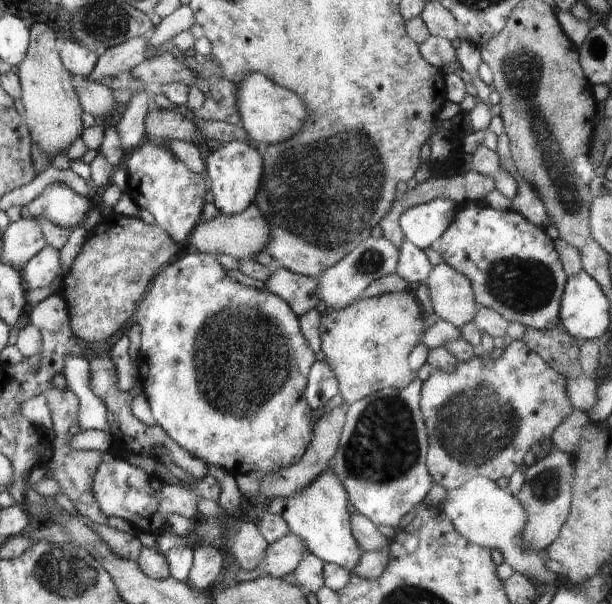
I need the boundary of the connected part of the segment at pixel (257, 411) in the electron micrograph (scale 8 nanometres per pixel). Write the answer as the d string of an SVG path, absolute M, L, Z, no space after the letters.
M191 249L188 254L168 264L156 275L145 296L140 300L133 319L140 328L140 351L136 358L137 380L148 398L149 406L157 426L161 427L167 436L177 441L177 444L200 458L203 462L216 464L232 473L234 476L264 470L269 472L296 463L305 452L312 437L314 427L311 418L311 407L305 399L305 386L309 369L317 360L305 337L301 334L298 316L289 305L276 294L265 289L249 288L234 281L219 264L216 255L201 253Z

